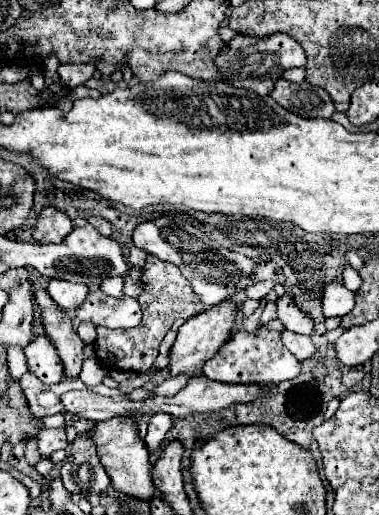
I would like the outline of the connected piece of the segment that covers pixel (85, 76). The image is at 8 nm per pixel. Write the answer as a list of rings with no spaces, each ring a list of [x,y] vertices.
[[[61,64],[59,66],[59,76],[61,76],[61,84],[65,88],[77,88],[81,86],[85,80],[89,80],[95,72],[93,64]]]

